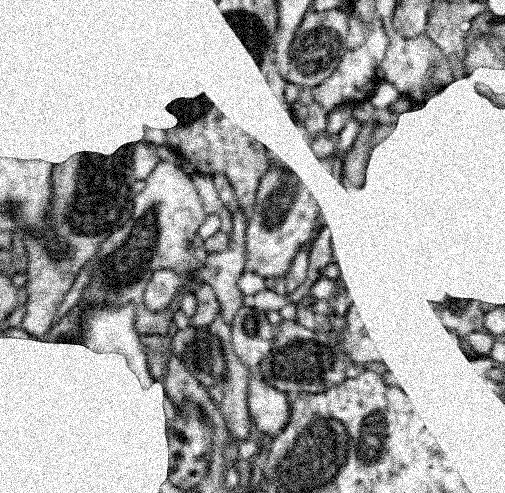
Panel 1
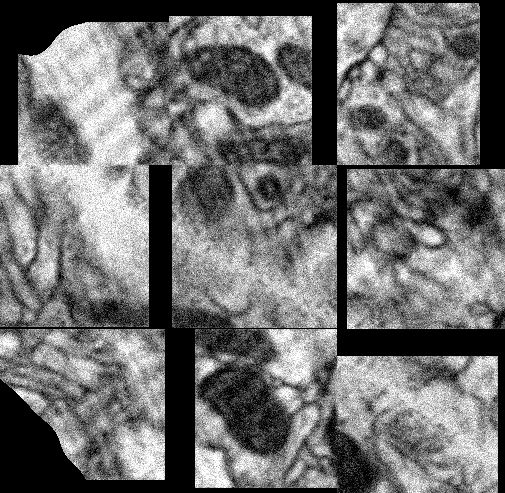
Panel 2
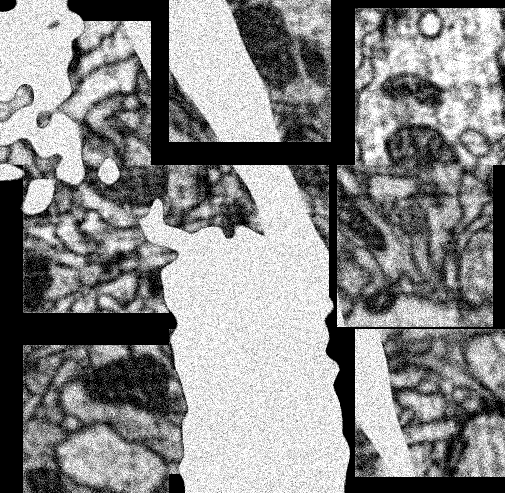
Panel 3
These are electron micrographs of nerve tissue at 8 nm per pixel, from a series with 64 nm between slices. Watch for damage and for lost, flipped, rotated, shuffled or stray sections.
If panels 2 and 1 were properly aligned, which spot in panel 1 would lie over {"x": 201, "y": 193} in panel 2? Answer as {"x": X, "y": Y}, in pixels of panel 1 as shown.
{"x": 197, "y": 353}

